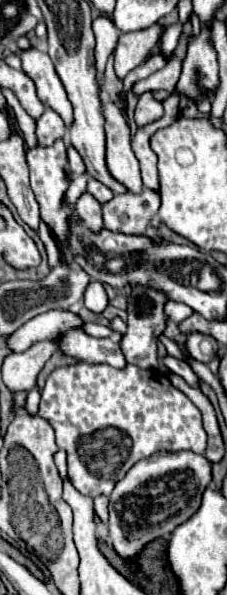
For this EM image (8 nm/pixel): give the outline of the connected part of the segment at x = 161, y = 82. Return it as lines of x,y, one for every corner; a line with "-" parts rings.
190,21
182,25
184,31
182,31
182,37
180,37
180,43
176,47
176,55
174,59
160,71
156,71
154,75
150,75
148,79
142,79
138,81
134,87
132,87
132,93
136,97
140,97
142,93
146,91
158,91
158,89
164,89
164,91
172,91
176,87
176,81
180,77
180,65
182,65
182,59
184,59
184,53
186,53
186,35
192,31
192,25

